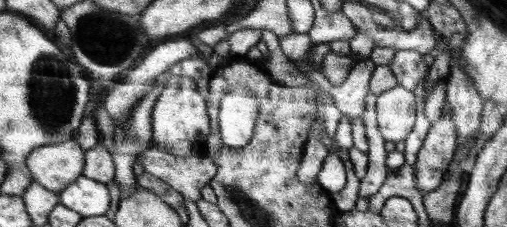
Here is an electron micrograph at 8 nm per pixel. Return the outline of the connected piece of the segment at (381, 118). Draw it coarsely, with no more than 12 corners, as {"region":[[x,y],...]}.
{"region":[[399,84],[378,94],[386,141],[405,140],[416,121],[415,95]]}

